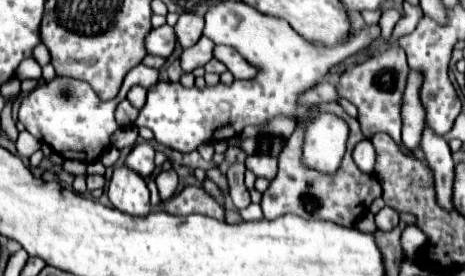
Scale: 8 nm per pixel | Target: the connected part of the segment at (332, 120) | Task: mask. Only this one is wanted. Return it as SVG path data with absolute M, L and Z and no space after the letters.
M318 114L306 130L302 158L306 166L320 172L338 170L348 140L348 126L332 114Z

